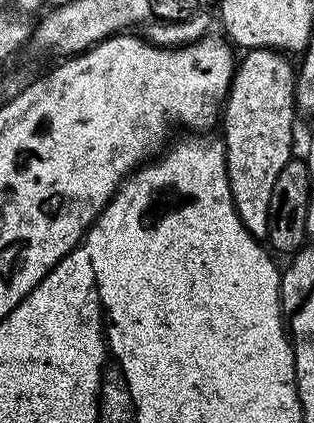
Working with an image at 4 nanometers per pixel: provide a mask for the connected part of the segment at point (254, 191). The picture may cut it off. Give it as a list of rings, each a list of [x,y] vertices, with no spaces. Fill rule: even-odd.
[[[274,48],[249,49],[235,65],[229,93],[220,112],[225,164],[233,206],[240,222],[259,240],[267,234],[272,187],[287,162],[293,159],[295,65]]]

